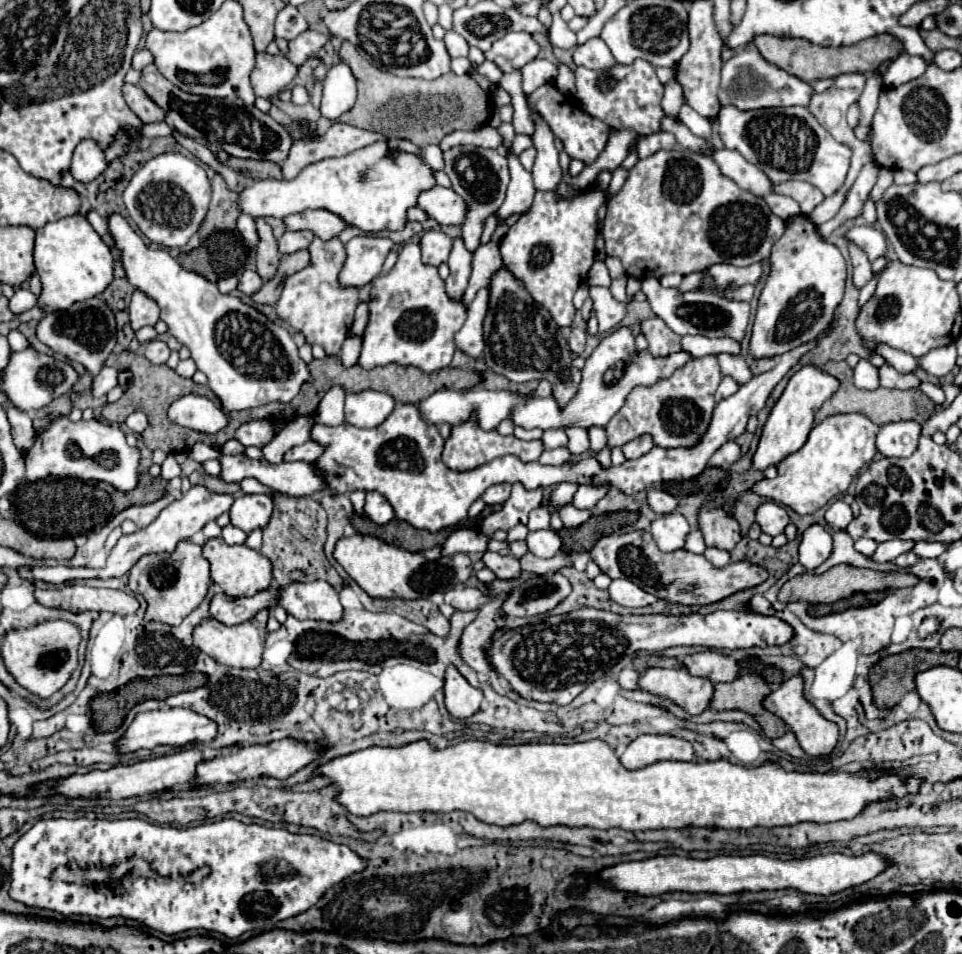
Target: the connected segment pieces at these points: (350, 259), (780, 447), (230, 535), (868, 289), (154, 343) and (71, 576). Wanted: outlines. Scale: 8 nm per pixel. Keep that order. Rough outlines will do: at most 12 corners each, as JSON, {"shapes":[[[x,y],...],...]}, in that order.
{"shapes":[[[357,236],[345,244],[343,288],[381,274],[389,238]],[[817,366],[797,370],[773,406],[753,468],[797,452],[839,390]],[[233,524],[225,526],[221,536],[227,544],[245,544],[247,532]],[[875,274],[873,280],[861,288],[859,294],[859,304],[873,296],[877,288],[879,274]],[[151,340],[143,356],[153,364],[165,364],[169,348],[161,340]],[[193,486],[147,528],[121,536],[105,568],[21,566],[25,580],[121,578],[171,552],[233,504]]]}

